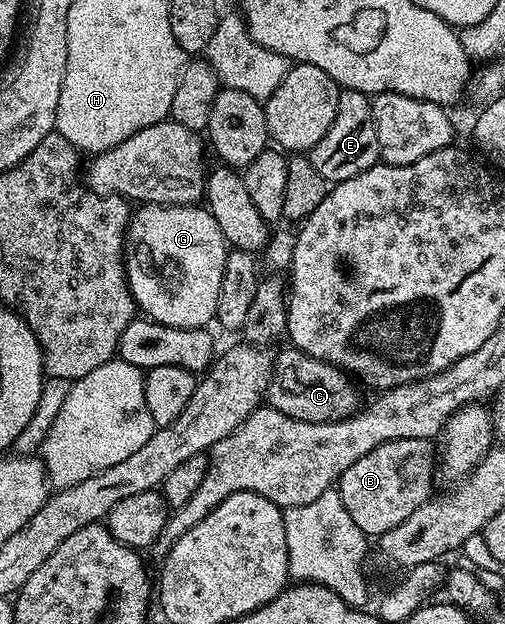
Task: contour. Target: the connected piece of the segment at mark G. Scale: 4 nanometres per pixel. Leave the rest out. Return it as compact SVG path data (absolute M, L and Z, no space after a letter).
M142 204L131 215L125 236L126 278L143 317L166 327L206 328L218 315L220 282L228 245L210 209L192 204Z

